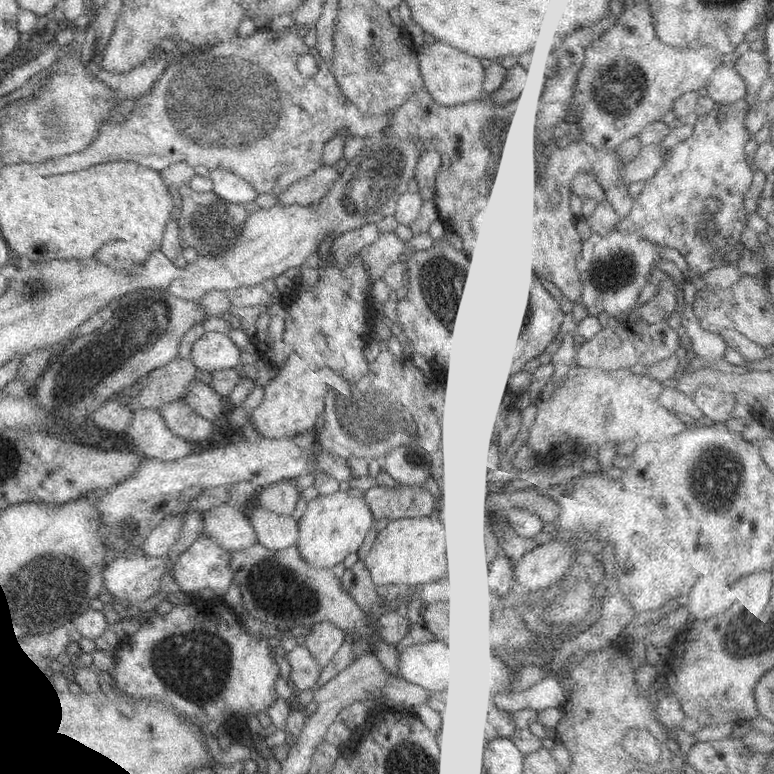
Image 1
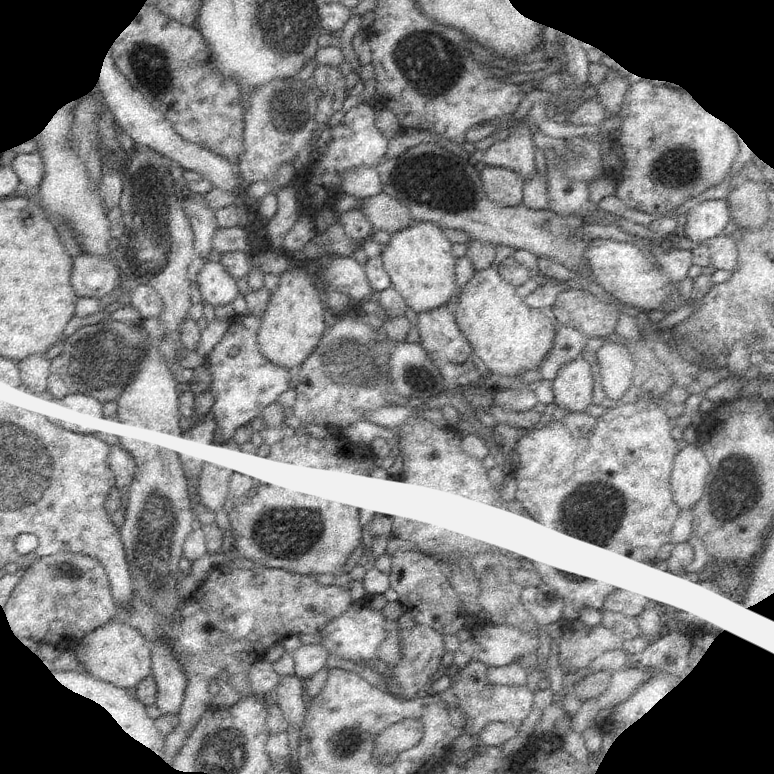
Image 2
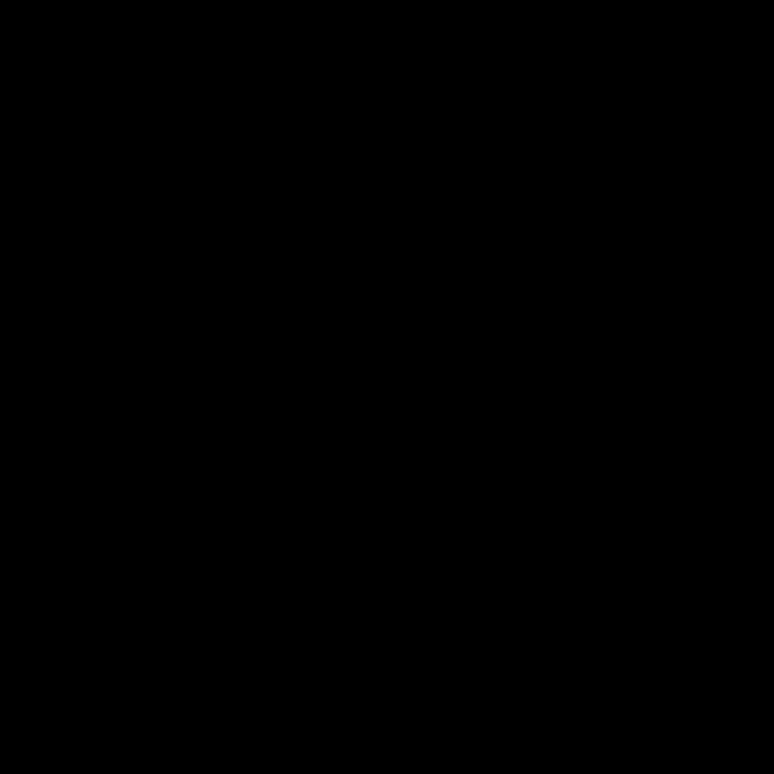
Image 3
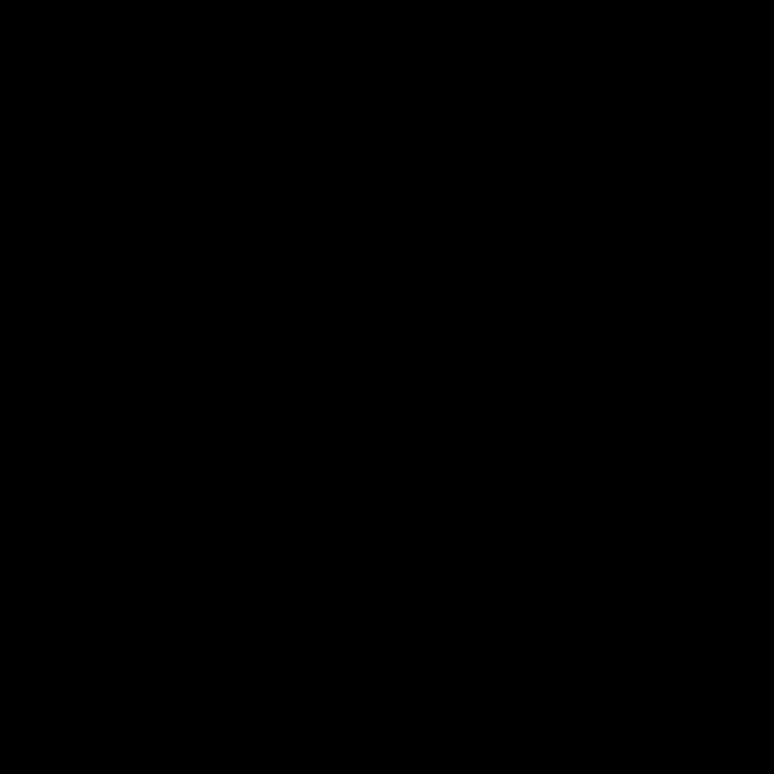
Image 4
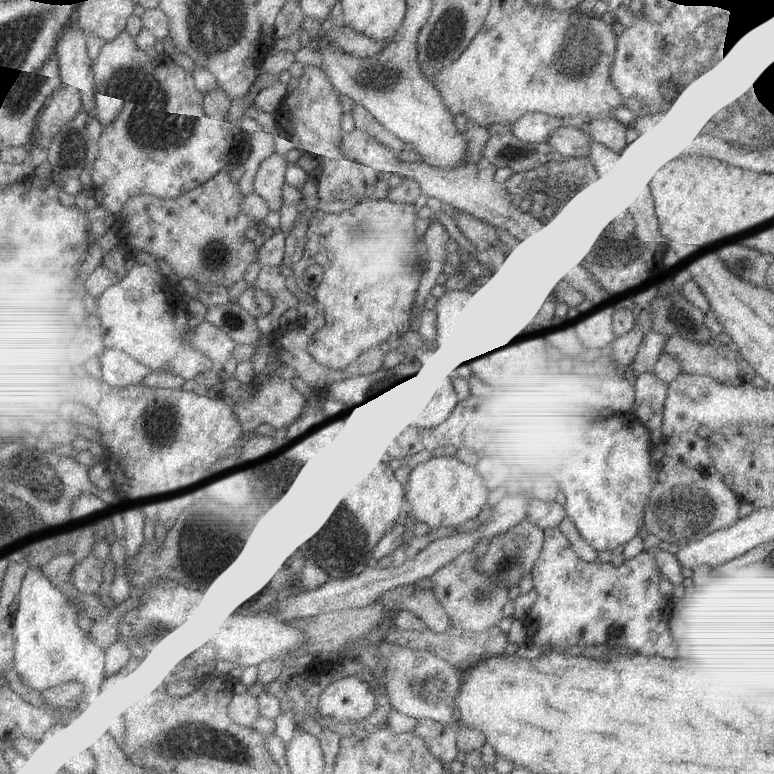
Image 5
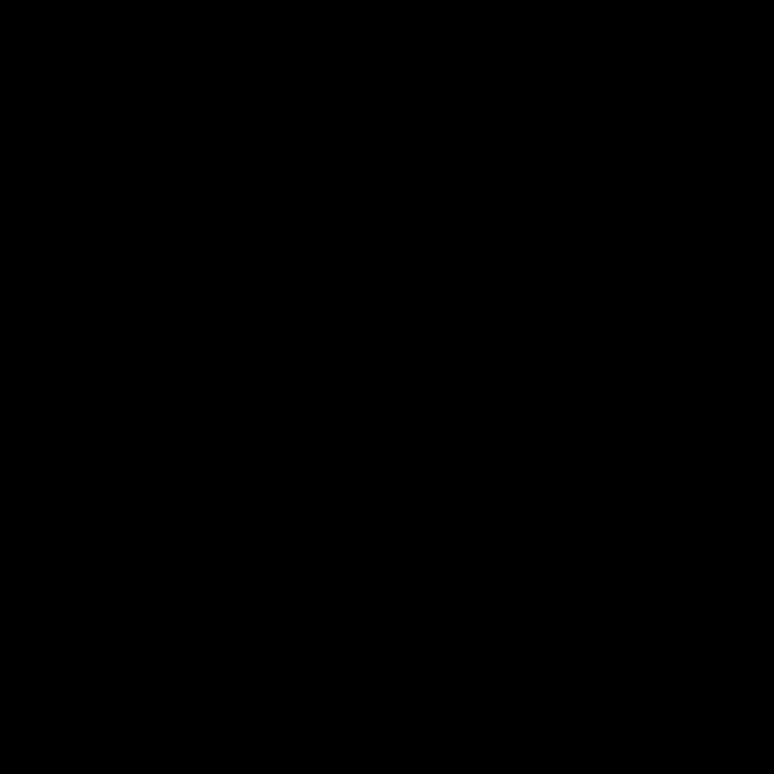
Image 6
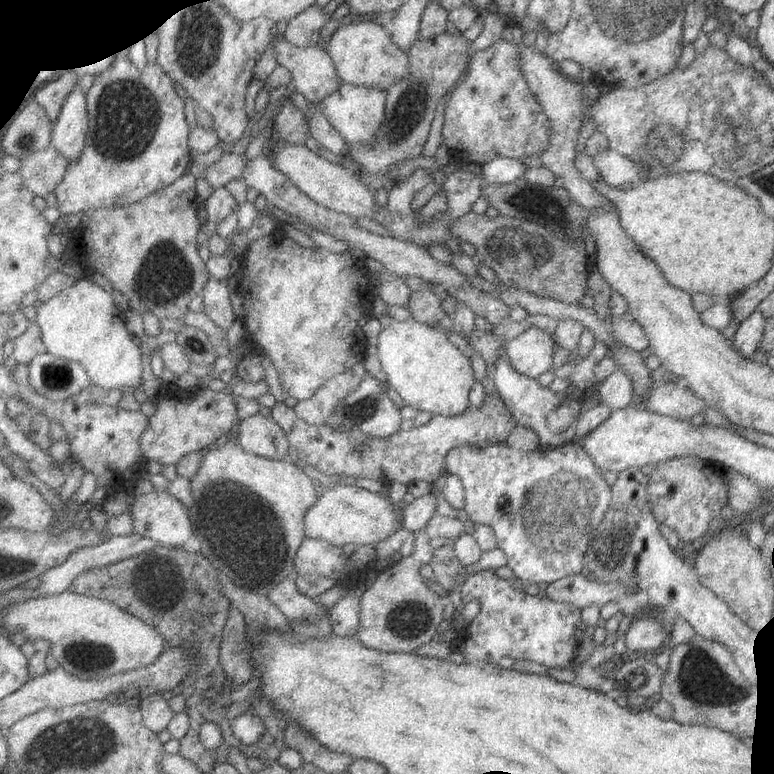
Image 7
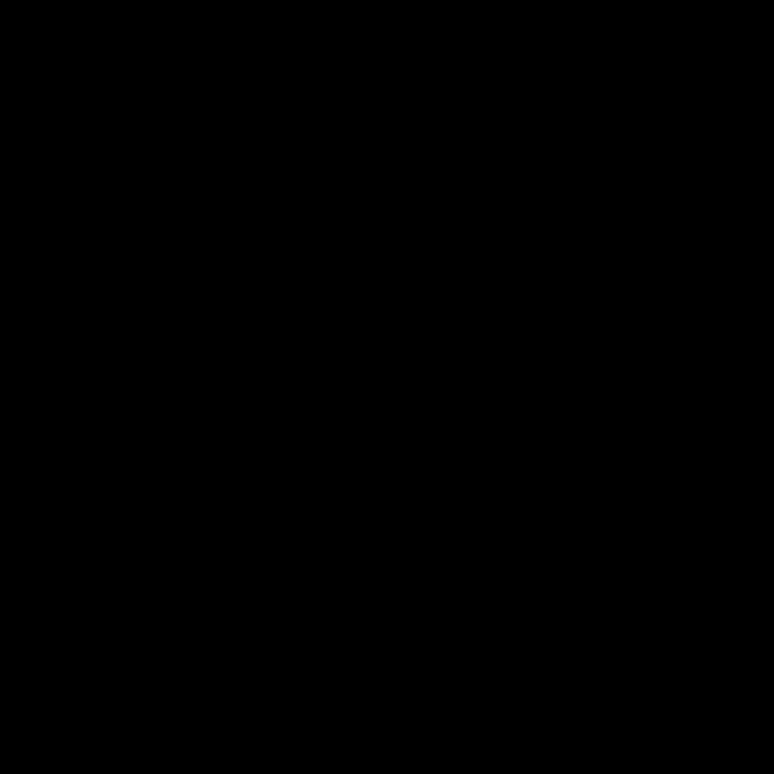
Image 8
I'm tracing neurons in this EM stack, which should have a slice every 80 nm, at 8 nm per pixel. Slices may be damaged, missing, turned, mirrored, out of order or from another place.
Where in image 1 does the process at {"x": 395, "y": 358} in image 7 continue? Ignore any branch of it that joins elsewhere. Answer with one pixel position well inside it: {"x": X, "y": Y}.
{"x": 291, "y": 404}

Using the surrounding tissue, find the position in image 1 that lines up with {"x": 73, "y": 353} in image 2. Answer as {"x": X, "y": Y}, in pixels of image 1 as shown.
{"x": 193, "y": 214}

